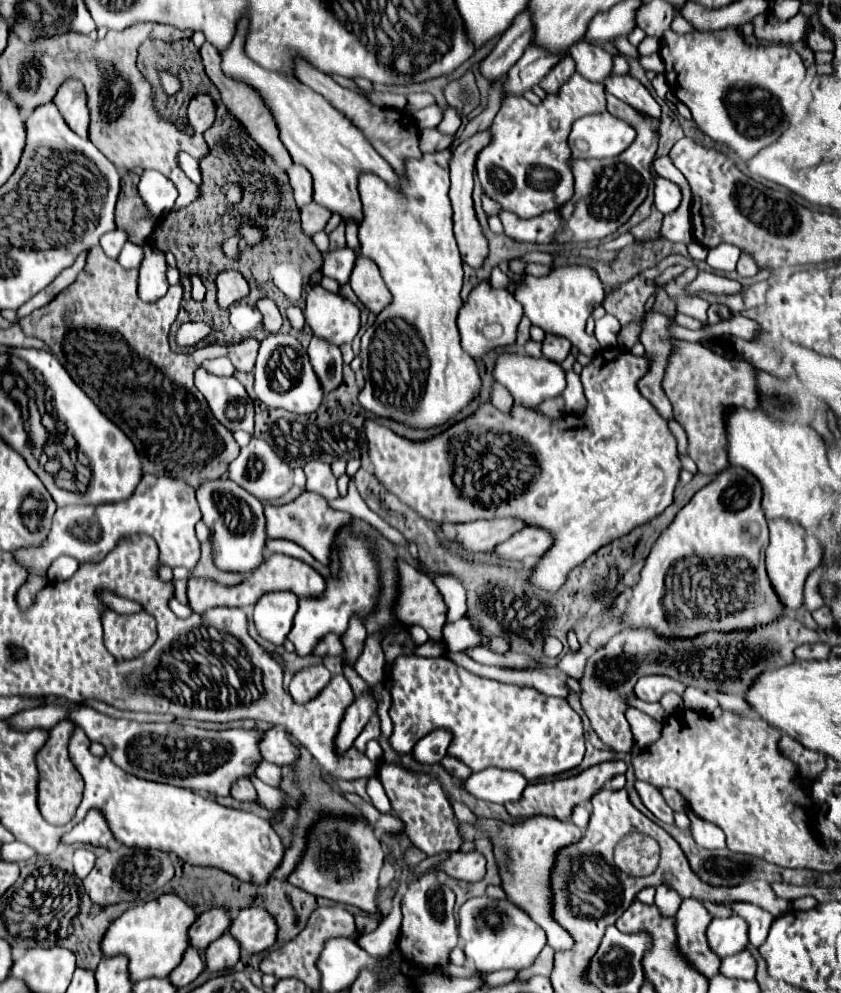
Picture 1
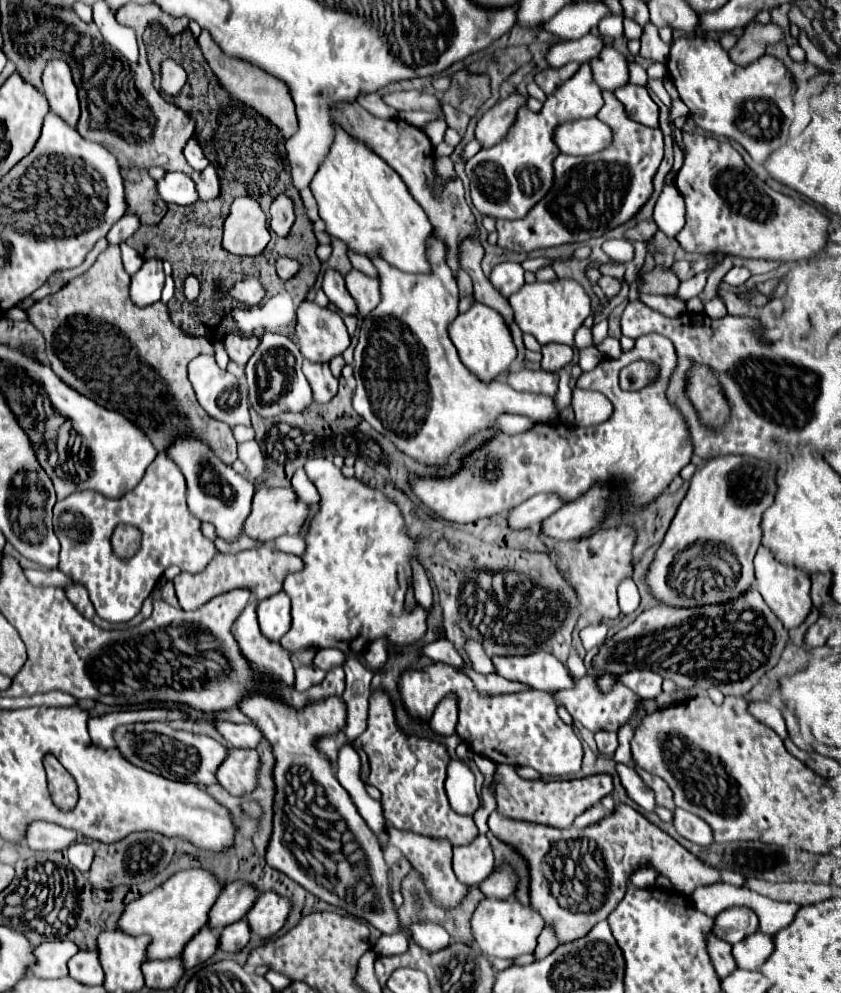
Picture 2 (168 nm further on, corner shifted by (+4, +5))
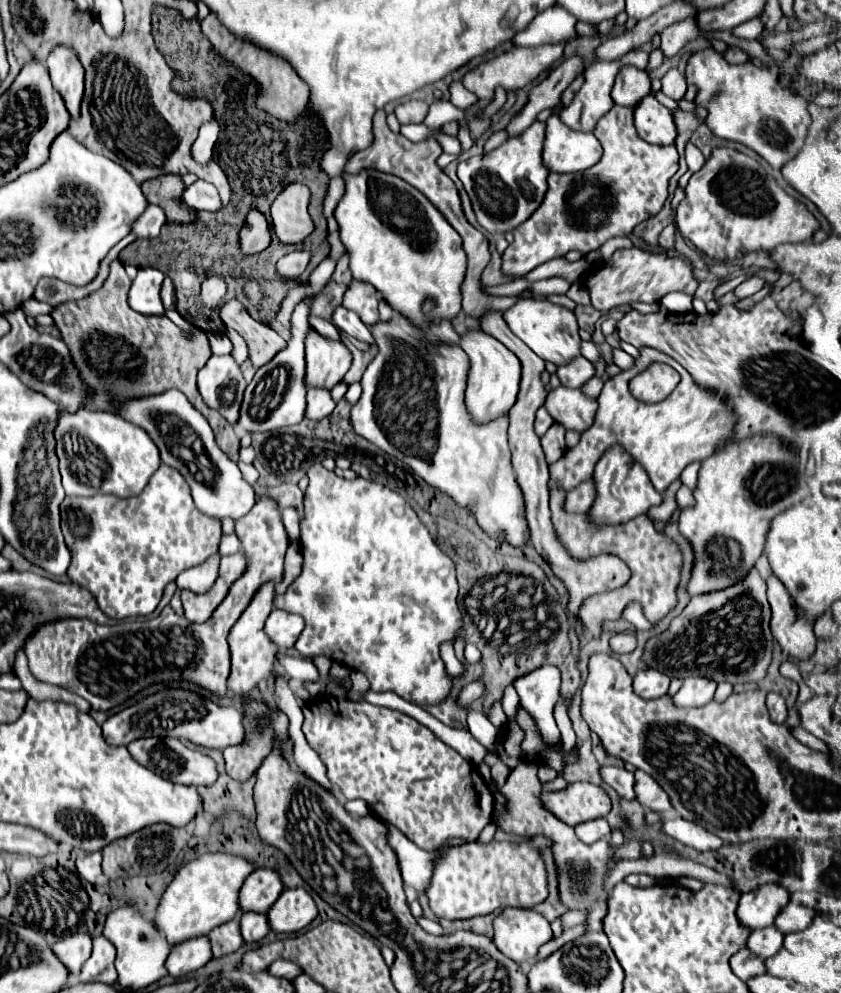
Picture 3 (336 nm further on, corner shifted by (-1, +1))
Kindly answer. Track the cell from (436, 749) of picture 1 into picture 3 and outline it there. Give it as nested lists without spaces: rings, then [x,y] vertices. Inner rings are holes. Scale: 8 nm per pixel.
[[[476,680],[476,682],[468,684],[468,686],[462,690],[462,694],[460,694],[460,704],[466,708],[466,706],[468,706],[472,700],[480,698],[484,692],[486,692],[484,682],[482,682],[482,680]]]

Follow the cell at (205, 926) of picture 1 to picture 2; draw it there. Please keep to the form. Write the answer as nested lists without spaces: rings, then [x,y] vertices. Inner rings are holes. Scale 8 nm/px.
[[[245,882],[227,884],[221,890],[215,906],[209,912],[207,926],[213,932],[221,932],[227,924],[233,924],[233,922],[241,920],[247,914],[247,910],[253,906],[257,896],[259,896],[259,892]]]

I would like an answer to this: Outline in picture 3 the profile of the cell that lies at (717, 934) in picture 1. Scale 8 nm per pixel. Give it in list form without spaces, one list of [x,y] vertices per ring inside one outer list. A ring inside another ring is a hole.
[[[768,884],[758,886],[756,890],[742,894],[738,904],[738,918],[744,926],[756,930],[764,926],[772,926],[776,914],[790,902],[790,892],[784,886]]]

